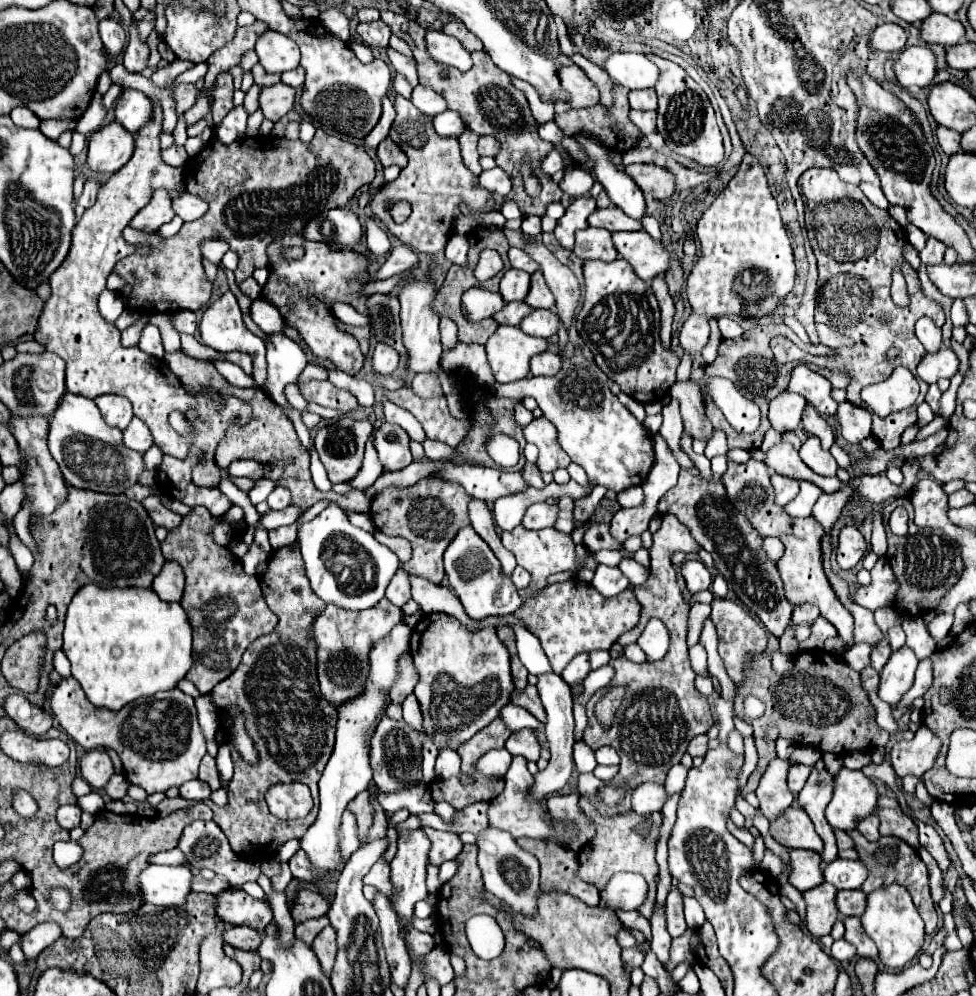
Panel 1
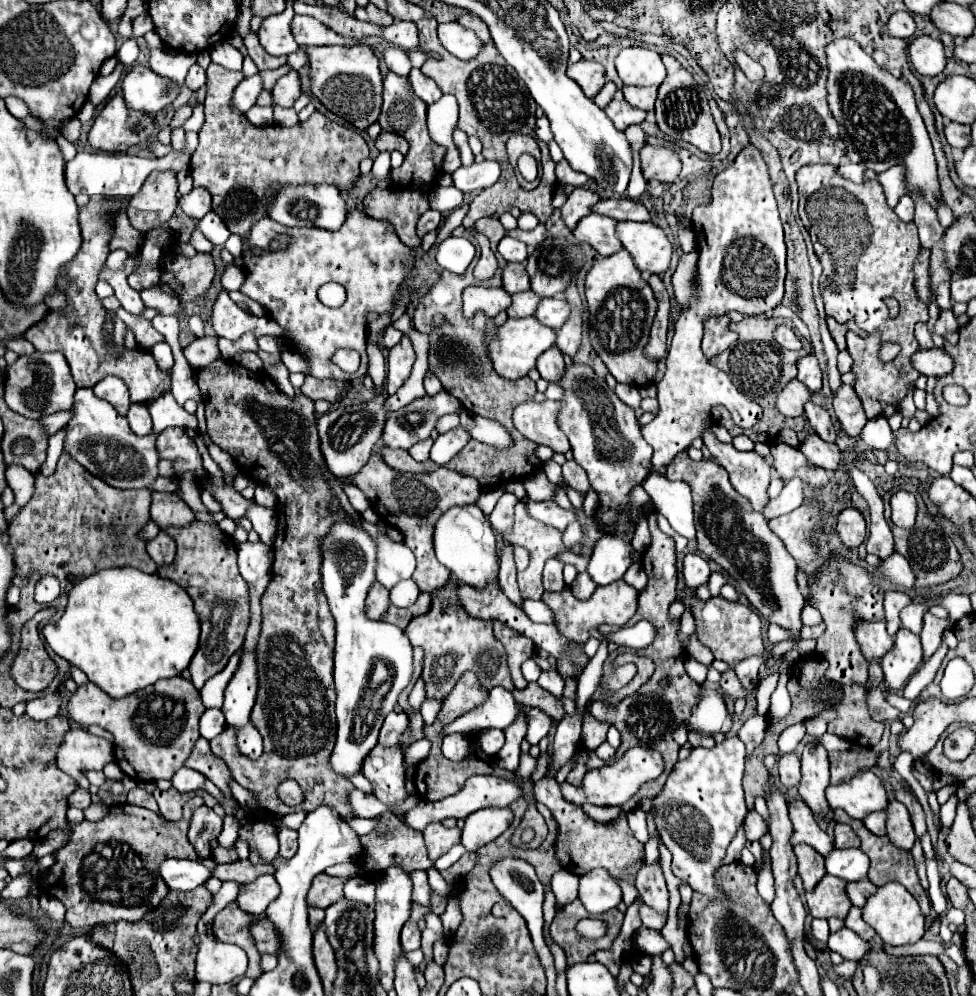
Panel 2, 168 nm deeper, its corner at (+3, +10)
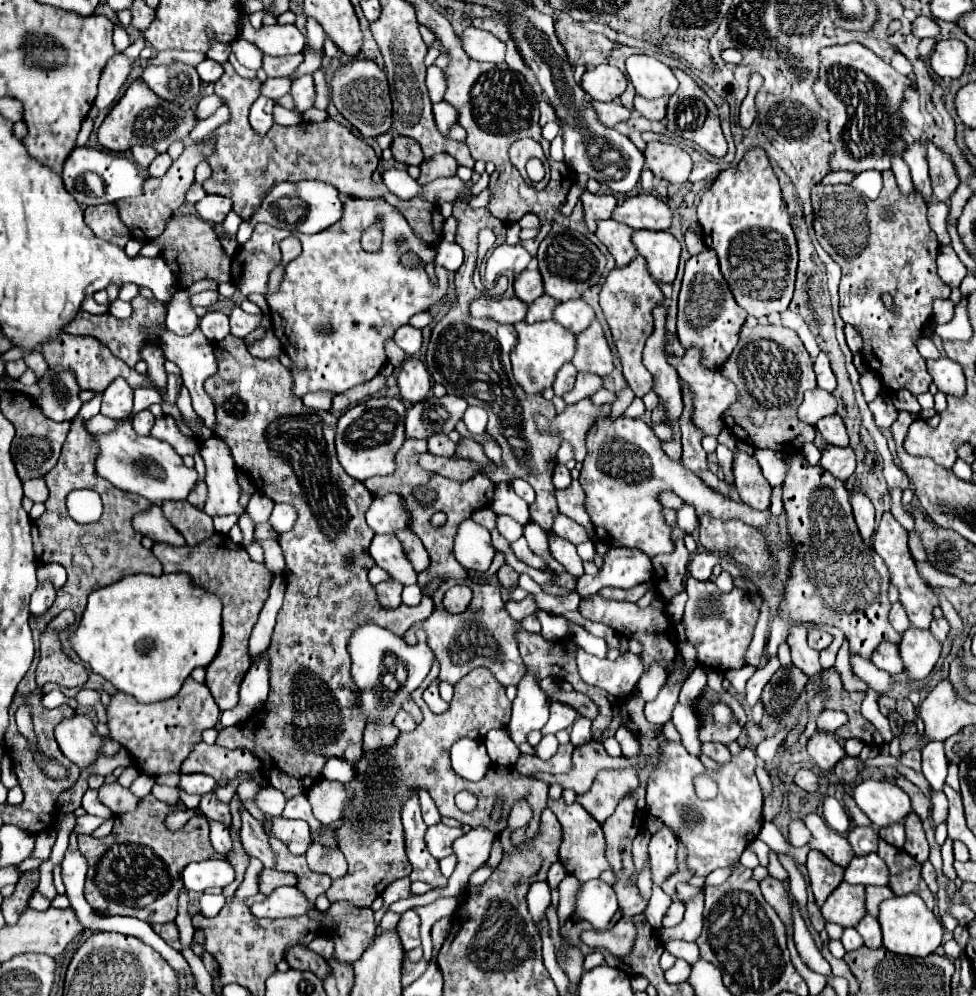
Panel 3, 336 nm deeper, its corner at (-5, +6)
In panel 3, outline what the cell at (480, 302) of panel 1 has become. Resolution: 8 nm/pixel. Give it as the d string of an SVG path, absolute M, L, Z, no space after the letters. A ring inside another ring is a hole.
M480 296L472 302L470 308L472 316L476 318L490 318L498 324L516 324L526 318L528 304L518 298L488 298Z

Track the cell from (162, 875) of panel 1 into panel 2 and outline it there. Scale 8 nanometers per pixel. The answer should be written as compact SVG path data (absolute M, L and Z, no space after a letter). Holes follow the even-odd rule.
M166 858L160 864L160 876L170 890L188 892L188 890L194 890L196 886L204 884L212 876L212 870L198 860Z

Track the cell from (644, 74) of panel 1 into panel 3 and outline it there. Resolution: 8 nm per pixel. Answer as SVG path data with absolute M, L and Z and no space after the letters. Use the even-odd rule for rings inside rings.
M630 56L626 74L636 88L636 94L654 100L670 98L678 90L678 80L672 70L654 56Z

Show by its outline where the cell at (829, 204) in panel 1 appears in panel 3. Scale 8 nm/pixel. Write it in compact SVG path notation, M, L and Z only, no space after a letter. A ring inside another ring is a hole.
M892 170L882 172L884 188L876 200L870 200L850 186L822 186L816 184L812 188L812 206L814 206L814 230L820 246L830 254L830 258L842 266L842 282L840 282L840 316L844 322L852 324L860 336L864 338L862 356L866 366L880 376L884 386L892 392L902 388L910 390L914 396L926 392L932 378L926 372L926 362L916 350L916 340L924 332L924 324L932 320L932 300L934 298L950 298L950 286L944 284L936 272L936 256L940 252L940 244L936 242L936 234L930 230L926 220L926 202L918 192L910 192L904 196L894 180ZM884 208L894 208L894 220L882 220L880 212ZM888 292L894 302L894 310L888 310L882 302L882 294Z

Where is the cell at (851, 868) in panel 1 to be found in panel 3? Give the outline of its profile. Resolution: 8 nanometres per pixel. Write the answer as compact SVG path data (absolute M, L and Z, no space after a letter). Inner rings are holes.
M878 854L868 856L854 856L850 866L844 872L844 880L848 884L862 884L862 886L886 886L888 884L888 866Z

